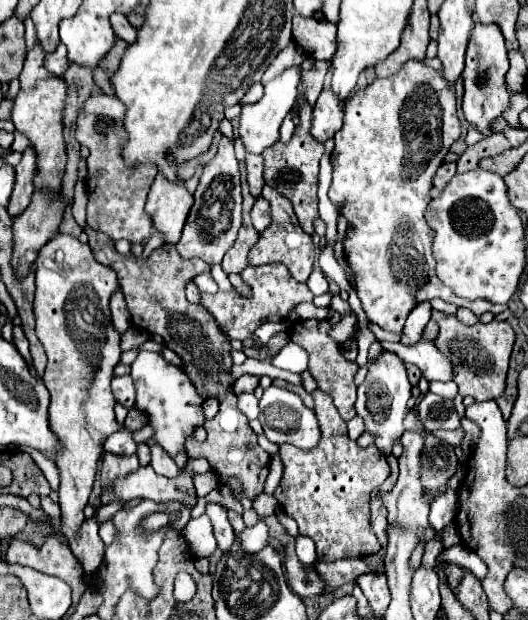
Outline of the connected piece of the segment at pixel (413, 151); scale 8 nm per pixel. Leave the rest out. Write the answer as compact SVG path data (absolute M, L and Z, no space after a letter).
M409 60L401 66L401 70L389 78L375 78L373 84L369 84L365 90L359 90L355 92L351 98L347 98L345 102L345 116L343 116L343 128L335 134L335 148L331 152L331 164L333 164L333 182L331 182L331 190L329 190L329 198L331 202L337 206L339 214L347 218L347 232L345 232L345 240L343 240L343 252L345 252L345 260L347 264L351 266L353 270L353 278L355 278L355 284L357 284L357 296L361 300L361 306L367 314L367 318L381 326L383 330L387 332L401 332L403 330L403 324L409 316L409 312L421 304L421 302L427 302L427 300L433 300L433 298L441 298L445 302L451 302L457 307L466 307L472 310L476 316L481 316L483 312L492 312L494 315L499 314L508 309L506 304L492 304L487 300L477 299L475 301L461 300L459 296L453 294L451 288L447 288L445 284L441 284L441 280L437 278L435 274L435 258L431 254L431 232L429 232L429 226L427 226L427 220L425 220L425 208L431 200L429 192L431 192L431 182L433 182L433 174L437 172L437 168L441 166L445 154L449 152L449 146L461 136L461 122L457 118L457 108L455 108L455 92L453 88L449 88L449 84L445 84L441 72L433 70L433 68L427 68L421 60Z

